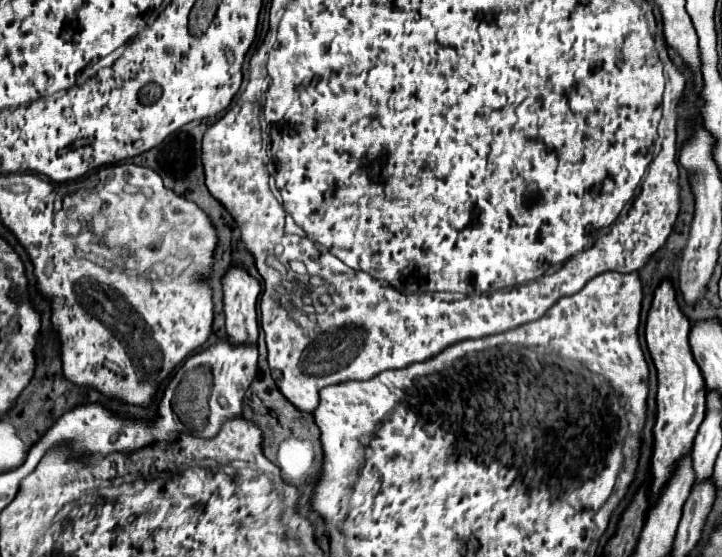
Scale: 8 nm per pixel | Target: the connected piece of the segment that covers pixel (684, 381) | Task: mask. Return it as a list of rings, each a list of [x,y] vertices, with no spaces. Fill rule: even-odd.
[[[666,278],[654,292],[652,308],[648,312],[648,322],[646,322],[646,342],[654,366],[658,370],[658,414],[654,424],[650,502],[656,500],[660,488],[670,478],[678,458],[682,458],[682,454],[690,450],[694,442],[694,434],[702,422],[702,414],[706,412],[706,384],[700,366],[694,362],[694,356],[690,354],[688,332],[690,332],[690,322],[676,300],[676,288],[672,280]]]

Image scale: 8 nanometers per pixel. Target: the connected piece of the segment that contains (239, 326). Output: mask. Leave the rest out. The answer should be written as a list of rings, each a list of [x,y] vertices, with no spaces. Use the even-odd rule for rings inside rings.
[[[230,266],[222,278],[224,290],[224,314],[226,314],[226,334],[230,342],[256,342],[258,322],[256,322],[256,298],[260,294],[260,284],[246,268]]]

